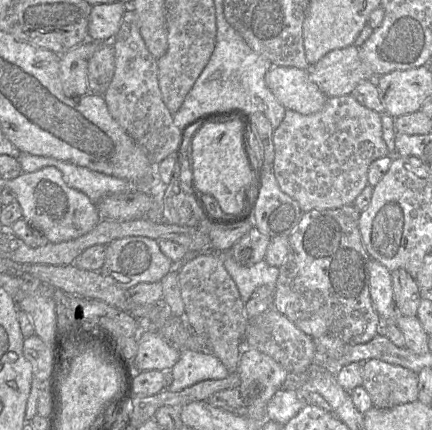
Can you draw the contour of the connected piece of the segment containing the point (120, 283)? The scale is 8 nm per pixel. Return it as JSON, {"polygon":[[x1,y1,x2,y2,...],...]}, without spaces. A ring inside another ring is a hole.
{"polygon":[[125,237,107,245,105,262,99,272,106,278,111,278,118,287,128,290,139,283,160,282,174,269,174,265,161,252,157,240,147,237]]}

